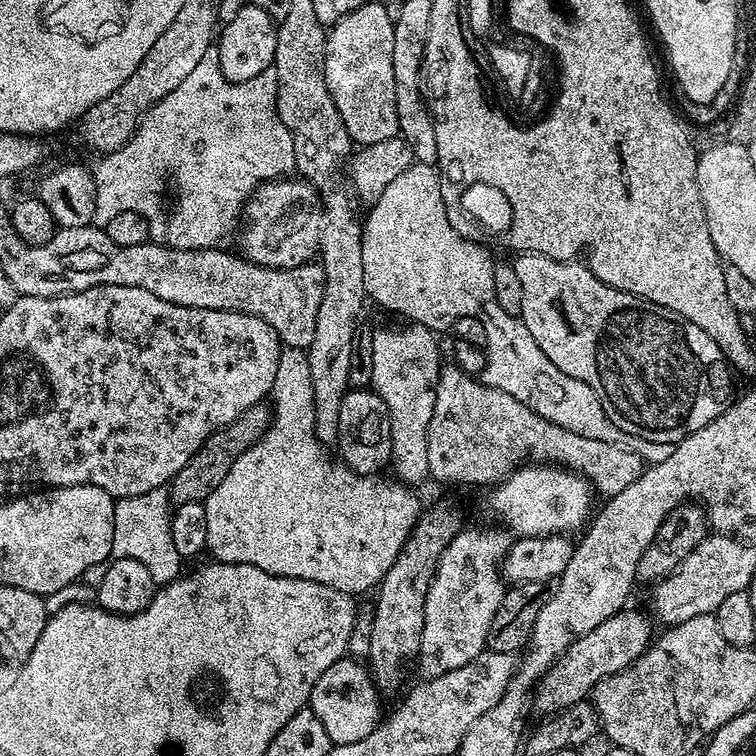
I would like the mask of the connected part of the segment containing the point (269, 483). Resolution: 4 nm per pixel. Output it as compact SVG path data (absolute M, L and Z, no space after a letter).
M298 348L281 351L270 400L272 422L268 432L237 458L226 478L203 501L207 551L213 552L216 555L213 557L222 564L258 566L266 574L302 578L349 594L375 589L390 566L394 566L394 558L398 558L422 515L419 498L399 479L387 480L384 474L363 476L328 457L329 449L320 443L316 433L314 386L310 383L307 351Z

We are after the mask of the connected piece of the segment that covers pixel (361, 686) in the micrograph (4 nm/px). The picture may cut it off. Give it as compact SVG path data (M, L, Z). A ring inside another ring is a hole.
M345 658L334 662L334 666L330 666L330 670L322 674L322 678L318 678L318 682L312 688L310 707L314 714L318 714L318 722L326 726L326 734L330 734L333 744L345 744L358 742L358 738L366 738L366 734L370 734L376 729L377 724L381 723L380 700L382 696L376 690L376 683L372 681L371 671L359 659Z

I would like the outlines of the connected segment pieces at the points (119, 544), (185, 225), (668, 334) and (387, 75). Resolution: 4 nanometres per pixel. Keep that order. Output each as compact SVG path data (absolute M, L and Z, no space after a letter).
M167 487L155 488L146 494L121 496L114 506L114 542L112 556L115 559L134 558L150 570L154 582L163 586L181 575L182 558L174 550L174 538L170 538L170 495Z
M215 47L208 48L185 80L144 113L136 133L117 152L107 153L101 159L104 161L95 165L95 223L107 226L114 214L133 212L148 223L151 243L178 250L219 249L231 232L233 235L248 197L266 181L296 172L294 138L276 109L277 90L275 67L262 70L258 78L230 82L222 74Z
M520 254L515 259L518 282L522 282L524 291L519 317L526 330L530 330L534 342L542 346L542 354L562 374L586 382L598 394L598 402L602 402L602 410L606 410L610 422L630 438L675 446L694 434L694 430L702 430L702 426L714 422L732 403L734 372L718 342L682 314L632 292L606 286L584 262L552 260L543 254Z
M369 2L366 6L358 6L358 10L346 14L337 24L331 25L326 36L324 45L326 86L330 90L330 98L334 98L334 106L338 106L338 114L342 114L342 122L346 122L346 130L350 134L352 143L356 146L386 142L386 138L400 135L398 106L394 98L393 19L391 11L387 12L376 2Z

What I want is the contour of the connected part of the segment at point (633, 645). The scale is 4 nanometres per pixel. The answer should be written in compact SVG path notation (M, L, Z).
M615 612L602 626L594 626L590 634L582 634L550 666L550 670L534 689L534 708L540 714L555 714L564 708L587 701L593 688L602 678L610 678L626 670L643 654L654 639L653 621L640 612Z

